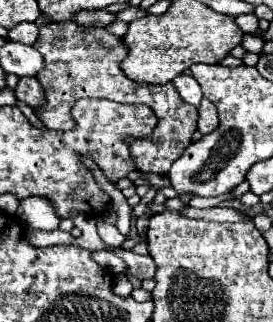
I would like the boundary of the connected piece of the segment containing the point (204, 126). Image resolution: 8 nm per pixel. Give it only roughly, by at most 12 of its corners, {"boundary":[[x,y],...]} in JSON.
{"boundary":[[209,99],[199,105],[199,133],[207,135],[219,125],[217,109]]}

